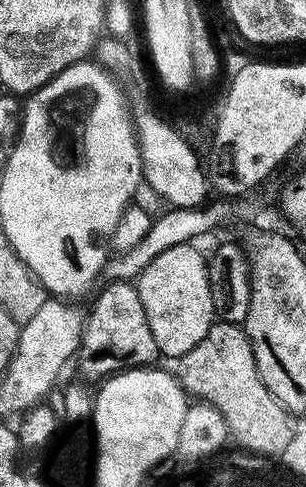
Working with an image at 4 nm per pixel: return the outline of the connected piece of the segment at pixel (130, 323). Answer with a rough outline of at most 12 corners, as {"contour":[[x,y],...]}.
{"contour":[[111,282],[86,313],[79,368],[102,382],[156,363],[139,289]]}

